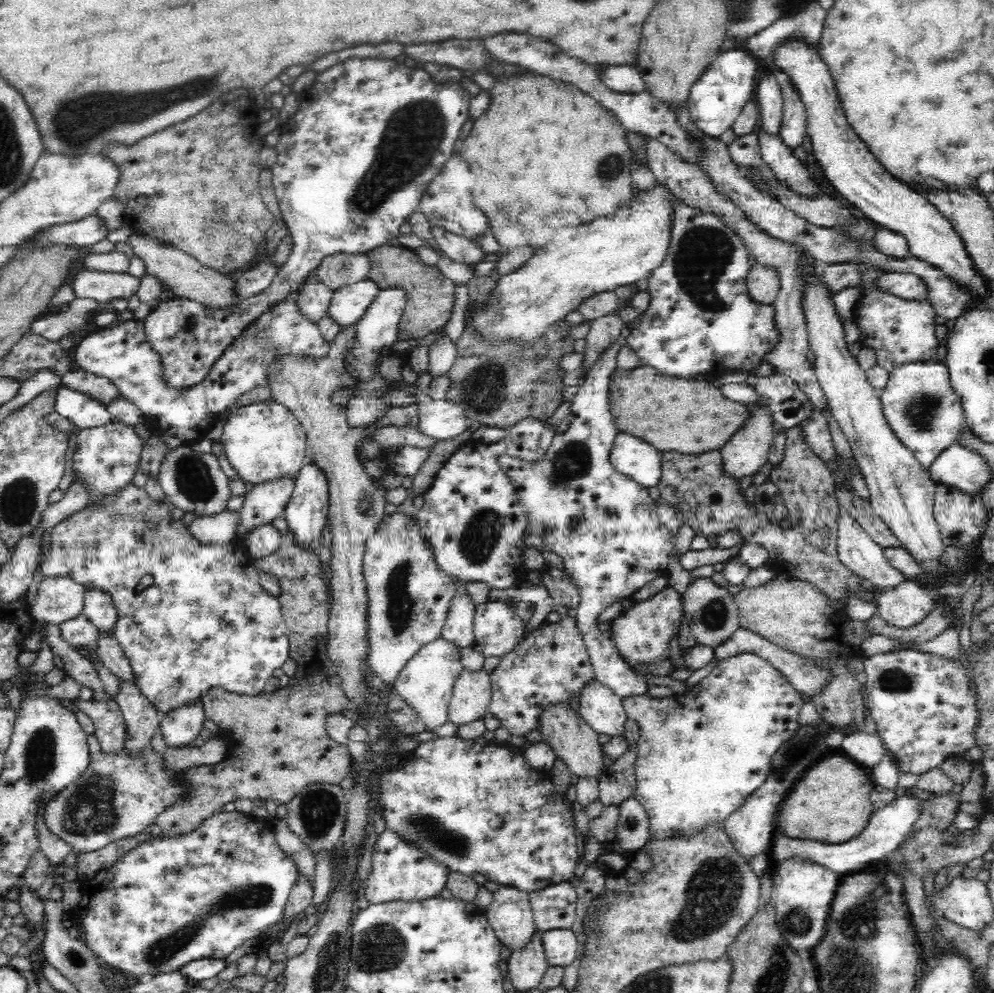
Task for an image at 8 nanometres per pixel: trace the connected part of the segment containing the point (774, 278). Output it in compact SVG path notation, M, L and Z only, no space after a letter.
M756 263L748 273L746 289L753 302L770 309L779 294L780 283L776 270L771 266Z

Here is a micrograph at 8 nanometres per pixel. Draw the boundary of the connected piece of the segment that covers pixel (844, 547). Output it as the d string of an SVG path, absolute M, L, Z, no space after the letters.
M842 514L837 520L837 542L836 550L838 559L844 567L850 569L853 574L856 574L861 580L866 579L872 583L872 589L878 593L883 593L886 589L894 588L898 584L906 581L906 576L900 573L900 570L892 568L888 559L884 556L883 548L876 544L862 530L860 524L856 523L856 519L852 514Z

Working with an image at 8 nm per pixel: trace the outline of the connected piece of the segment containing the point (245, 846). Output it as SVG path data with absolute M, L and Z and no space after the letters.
M222 810L205 819L201 825L196 827L196 830L192 830L188 834L176 834L174 837L166 837L165 834L164 837L143 841L132 851L116 860L112 866L98 871L88 884L88 888L98 888L98 890L81 889L82 899L78 906L78 912L82 912L82 914L78 914L78 918L84 918L84 920L80 920L80 924L84 926L84 932L86 932L86 946L94 954L98 954L106 965L126 974L153 974L155 977L167 972L178 971L182 965L201 958L224 960L244 942L252 939L260 940L262 936L266 936L266 932L270 928L274 928L282 922L285 904L299 874L300 871L298 871L294 859L281 850L268 821L267 823L260 822L251 815L246 816L240 812Z

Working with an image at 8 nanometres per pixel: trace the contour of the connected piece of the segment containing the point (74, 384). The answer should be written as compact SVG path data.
M74 368L61 377L60 386L71 388L99 400L103 405L108 404L118 396L118 389L108 378L94 375L84 370Z

